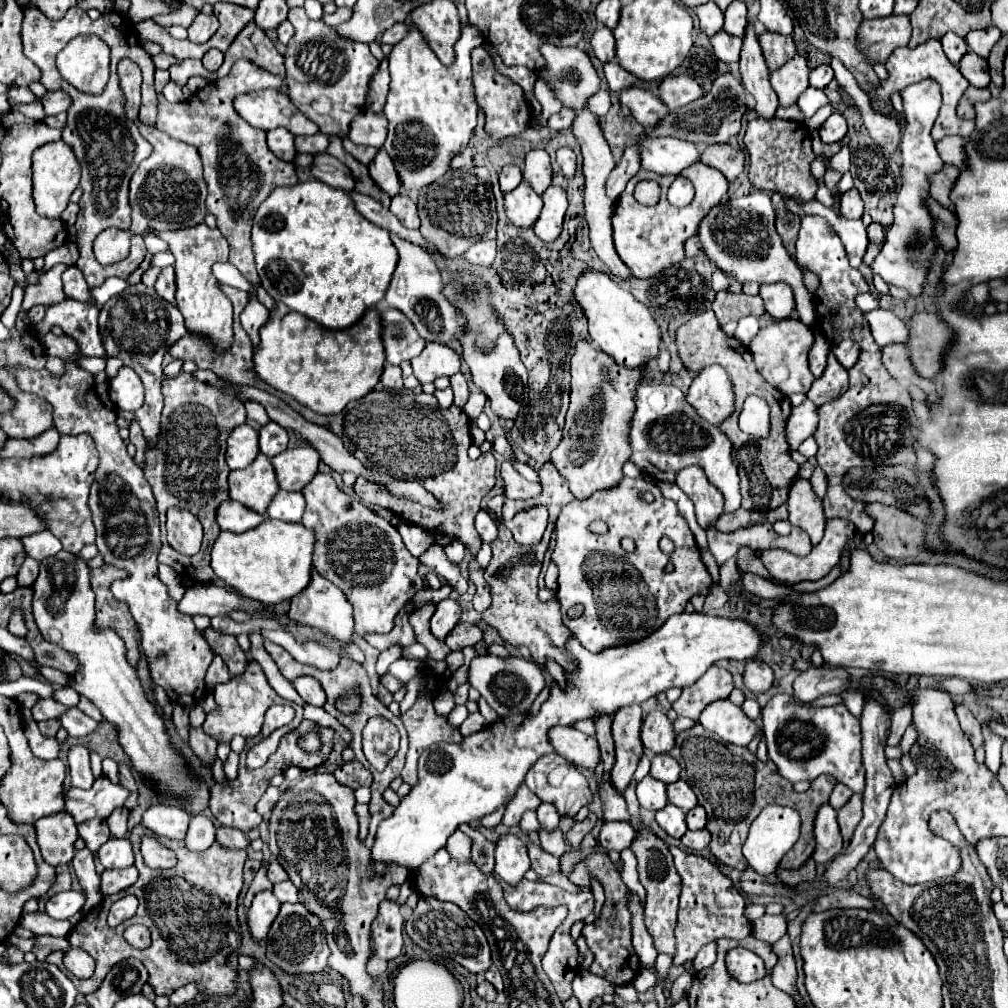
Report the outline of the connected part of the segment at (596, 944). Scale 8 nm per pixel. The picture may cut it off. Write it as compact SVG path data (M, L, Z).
M601 852L591 854L589 860L579 862L567 874L567 878L575 886L587 886L589 880L591 880L591 876L599 878L599 882L605 888L607 900L605 900L605 906L601 910L601 918L583 928L583 936L587 940L587 946L589 946L589 950L595 956L593 964L589 966L589 972L591 974L599 974L603 978L609 978L609 980L613 980L613 982L617 982L621 986L621 984L631 982L639 974L639 970L641 970L639 968L639 958L637 958L637 954L633 950L633 944L631 944L631 914L627 910L627 886L619 878L621 874L615 870L615 866L609 860L609 856L607 854L601 854Z

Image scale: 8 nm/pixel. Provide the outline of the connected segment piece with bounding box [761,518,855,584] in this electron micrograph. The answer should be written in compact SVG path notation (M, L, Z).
M835 518L831 522L827 522L827 530L825 530L825 536L823 540L813 548L813 552L805 558L801 556L795 556L787 550L781 550L781 548L771 548L771 550L763 550L761 552L761 560L765 564L765 568L769 570L769 574L777 580L785 580L789 584L797 584L797 582L805 582L805 580L821 580L823 576L827 576L831 572L833 566L837 566L839 562L839 556L843 552L843 546L845 542L851 542L855 536L855 526L849 522L849 520L843 520L843 518Z

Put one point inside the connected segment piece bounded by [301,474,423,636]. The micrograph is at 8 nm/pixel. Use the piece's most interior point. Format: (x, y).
(364, 555)

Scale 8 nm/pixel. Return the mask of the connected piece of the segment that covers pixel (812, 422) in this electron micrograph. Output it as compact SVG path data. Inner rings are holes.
M805 400L803 404L793 408L787 420L787 442L791 450L797 450L797 446L805 438L813 436L813 432L817 430L817 422L819 422L819 408L811 400Z

